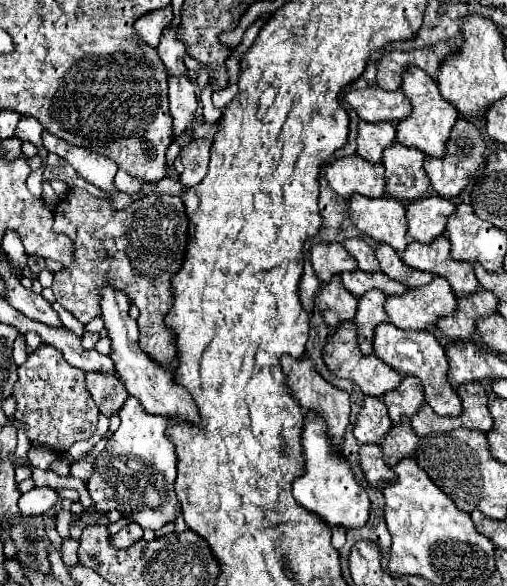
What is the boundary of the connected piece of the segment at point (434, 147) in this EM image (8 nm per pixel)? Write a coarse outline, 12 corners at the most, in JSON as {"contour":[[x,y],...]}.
{"contour":[[408,67],[400,89],[412,113],[396,123],[396,141],[442,155],[456,107],[436,81]]}

